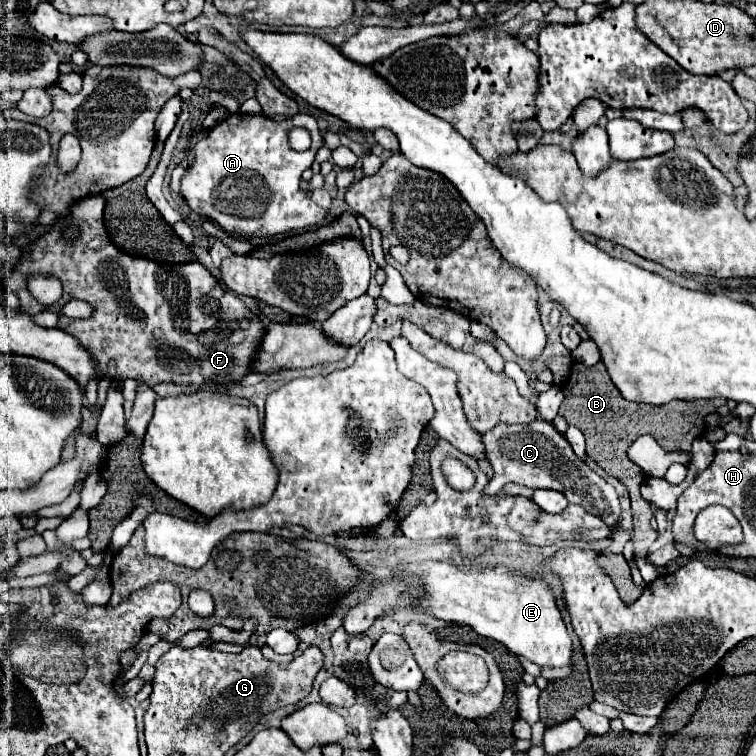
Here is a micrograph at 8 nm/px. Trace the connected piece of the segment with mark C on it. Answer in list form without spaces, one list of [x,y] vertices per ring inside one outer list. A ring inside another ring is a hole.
[[[533,421],[529,425],[497,425],[485,437],[487,457],[495,477],[486,486],[485,495],[495,495],[505,483],[519,483],[531,489],[555,489],[561,491],[569,503],[581,505],[585,511],[601,517],[607,525],[619,521],[619,497],[613,485],[599,477],[585,461],[577,459],[565,435],[561,435],[551,423]]]

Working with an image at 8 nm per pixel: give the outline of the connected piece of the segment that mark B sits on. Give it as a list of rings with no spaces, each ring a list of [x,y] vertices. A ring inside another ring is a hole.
[[[573,363],[571,367],[571,377],[563,385],[563,403],[559,409],[559,415],[565,417],[565,421],[577,429],[583,431],[587,439],[587,455],[605,469],[611,477],[619,479],[631,497],[631,509],[633,509],[633,533],[631,541],[635,543],[635,553],[641,555],[643,559],[647,557],[649,545],[655,541],[657,531],[649,525],[653,511],[651,505],[645,503],[645,499],[639,493],[639,487],[645,479],[645,473],[627,459],[627,447],[643,433],[653,433],[653,437],[659,441],[659,445],[667,451],[673,449],[683,449],[689,451],[691,443],[705,433],[705,417],[711,411],[717,411],[719,405],[725,401],[673,401],[667,405],[639,405],[639,403],[629,403],[621,397],[619,389],[613,385],[609,379],[605,365],[597,363],[593,367],[587,367],[583,363]]]

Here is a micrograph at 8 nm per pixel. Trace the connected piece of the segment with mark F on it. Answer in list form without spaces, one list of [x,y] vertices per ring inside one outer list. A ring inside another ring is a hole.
[[[91,195],[75,201],[71,205],[69,215],[63,217],[63,221],[55,221],[55,225],[41,235],[37,241],[33,241],[23,253],[23,261],[11,271],[11,279],[7,277],[3,281],[3,287],[13,291],[19,301],[21,309],[27,311],[29,315],[35,315],[43,309],[49,307],[61,307],[69,303],[71,299],[85,301],[93,307],[93,313],[89,319],[69,319],[65,315],[59,315],[57,327],[71,333],[81,341],[81,345],[93,355],[97,365],[107,373],[107,365],[111,359],[117,363],[117,377],[123,379],[139,379],[147,385],[157,385],[157,383],[185,383],[185,385],[211,385],[211,383],[233,383],[239,381],[251,365],[251,357],[255,353],[257,339],[263,337],[263,323],[259,321],[257,315],[253,315],[241,299],[237,299],[231,291],[223,289],[215,277],[209,275],[209,271],[193,261],[193,263],[179,263],[179,265],[163,265],[155,263],[149,259],[139,259],[131,257],[123,251],[119,251],[111,239],[107,237],[105,225],[103,225],[103,197],[101,195]],[[77,223],[81,229],[81,235],[77,241],[67,243],[61,233]],[[33,273],[49,273],[61,279],[63,283],[63,297],[55,305],[41,305],[37,299],[27,289],[25,277],[31,277]]]

